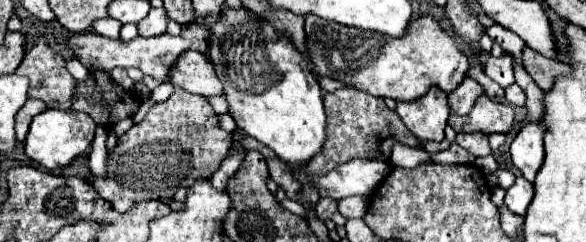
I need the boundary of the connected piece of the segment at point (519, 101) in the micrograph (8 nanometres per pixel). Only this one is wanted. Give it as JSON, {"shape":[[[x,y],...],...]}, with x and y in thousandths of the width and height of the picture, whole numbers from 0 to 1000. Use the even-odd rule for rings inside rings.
{"shape":[[[874,343],[870,360],[863,360],[863,417],[877,426],[877,434],[894,442],[898,430],[898,397],[894,376],[887,368],[887,351]]]}

